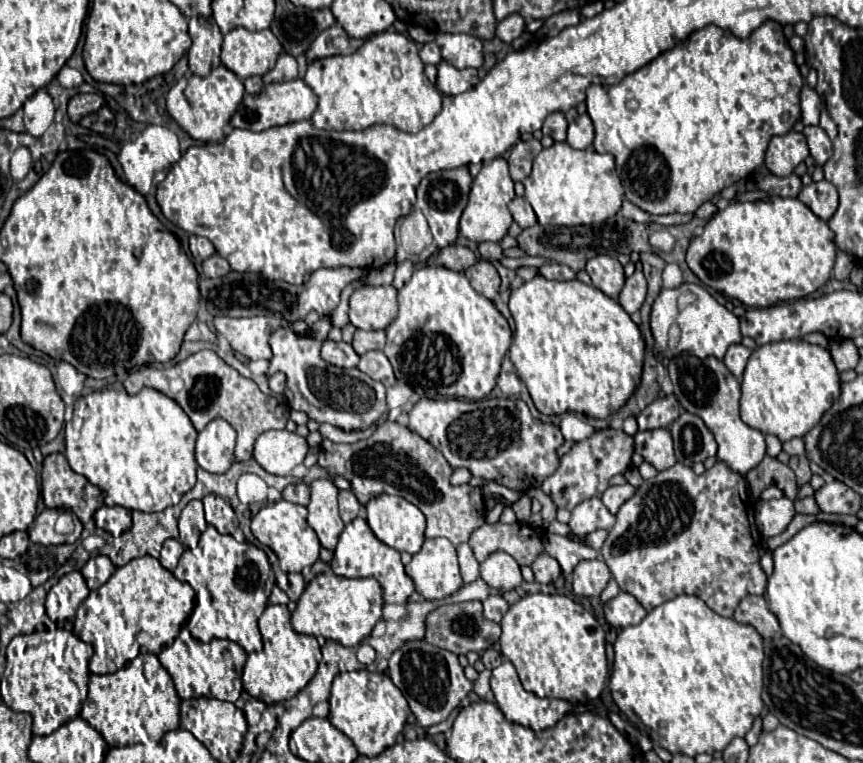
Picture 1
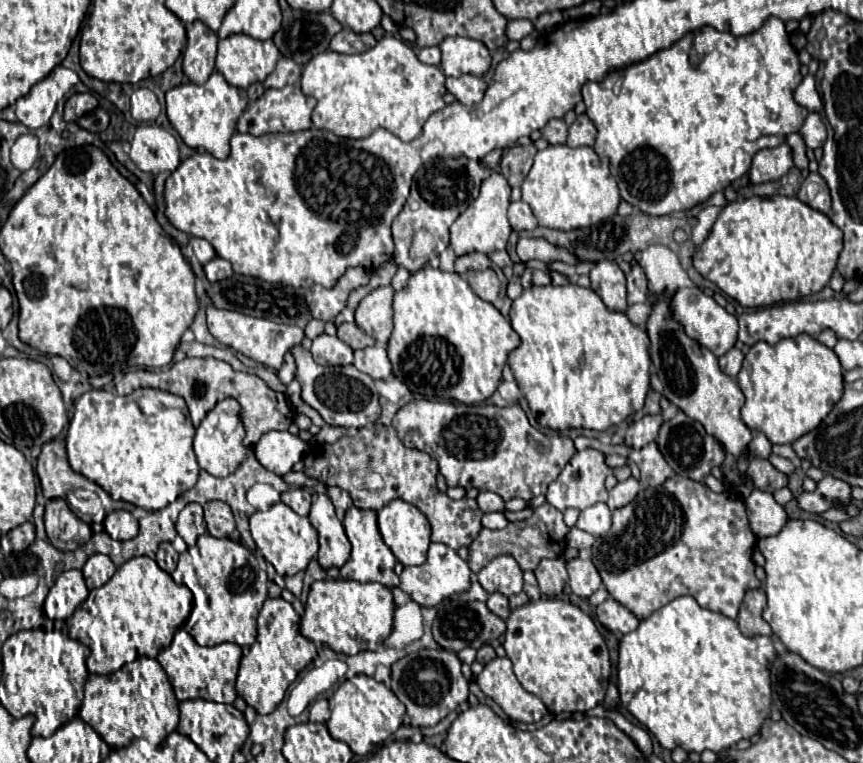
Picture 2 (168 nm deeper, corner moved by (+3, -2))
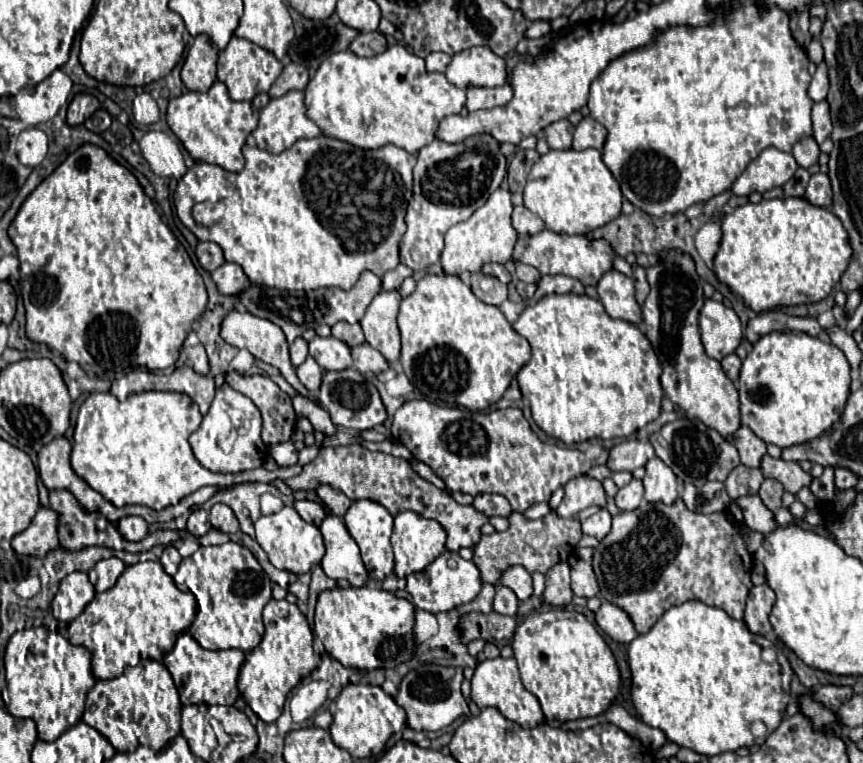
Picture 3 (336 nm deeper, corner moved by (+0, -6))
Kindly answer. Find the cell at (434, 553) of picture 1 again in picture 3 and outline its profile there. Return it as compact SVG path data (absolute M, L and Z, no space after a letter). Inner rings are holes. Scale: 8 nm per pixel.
M446 551L438 559L434 559L426 569L412 573L406 577L408 581L408 593L412 595L412 603L428 613L440 613L450 611L454 607L460 607L464 603L470 603L482 589L480 571L472 561L462 559L458 553Z

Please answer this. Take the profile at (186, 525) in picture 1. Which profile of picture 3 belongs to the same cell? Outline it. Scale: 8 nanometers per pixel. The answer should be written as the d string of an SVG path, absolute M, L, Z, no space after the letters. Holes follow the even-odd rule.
M194 509L192 515L188 517L188 525L186 525L186 529L188 529L188 533L192 533L192 535L196 535L196 537L206 535L210 527L212 527L212 525L210 525L210 521L208 521L208 513L206 513L204 509Z

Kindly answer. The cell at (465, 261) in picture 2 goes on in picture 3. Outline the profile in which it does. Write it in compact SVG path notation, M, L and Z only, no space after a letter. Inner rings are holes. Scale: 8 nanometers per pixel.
M488 263L484 269L482 269L482 273L486 273L486 275L492 275L492 277L498 277L502 283L510 283L512 281L512 275L506 271L506 267L504 265L498 265L498 263Z

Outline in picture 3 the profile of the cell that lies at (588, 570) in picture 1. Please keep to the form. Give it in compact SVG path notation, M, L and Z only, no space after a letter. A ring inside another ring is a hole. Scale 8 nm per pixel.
M576 561L572 567L572 591L578 597L594 597L598 593L598 581L592 571L592 565L586 561Z

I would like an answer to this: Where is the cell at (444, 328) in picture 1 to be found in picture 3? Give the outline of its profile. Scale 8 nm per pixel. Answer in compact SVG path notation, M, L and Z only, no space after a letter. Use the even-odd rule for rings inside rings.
M426 275L416 283L412 295L402 299L398 313L402 333L400 365L410 383L432 403L460 405L470 411L484 411L498 403L516 373L530 361L530 345L506 321L494 305L482 303L468 285L454 275Z

